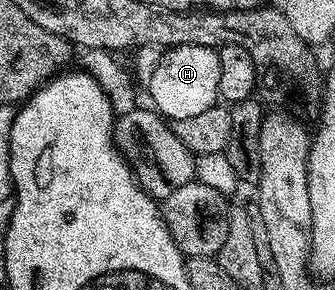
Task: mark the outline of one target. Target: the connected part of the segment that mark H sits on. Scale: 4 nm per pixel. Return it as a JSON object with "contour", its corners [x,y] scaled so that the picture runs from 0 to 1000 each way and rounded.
{"contour":[[[522,159],[478,183],[469,224],[445,262],[445,331],[454,369],[496,414],[543,414],[606,393],[654,359],[657,186],[618,159]]]}

